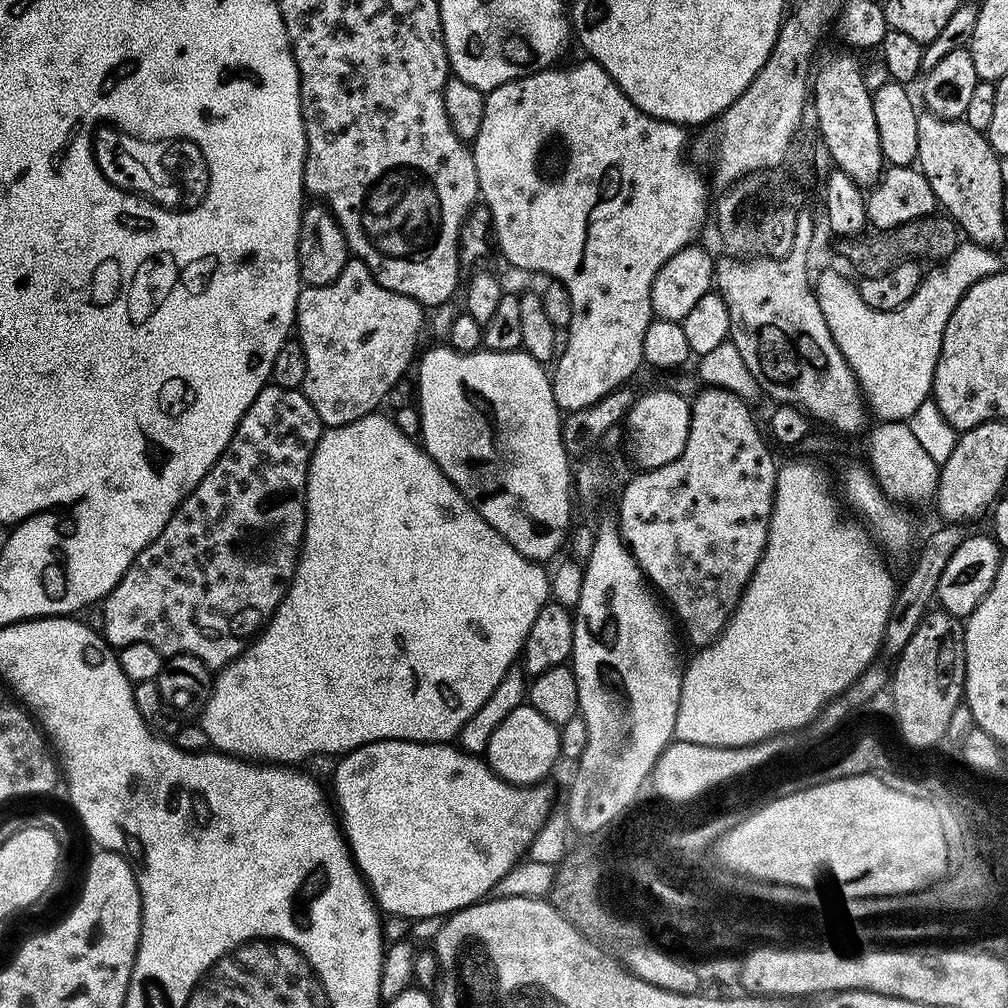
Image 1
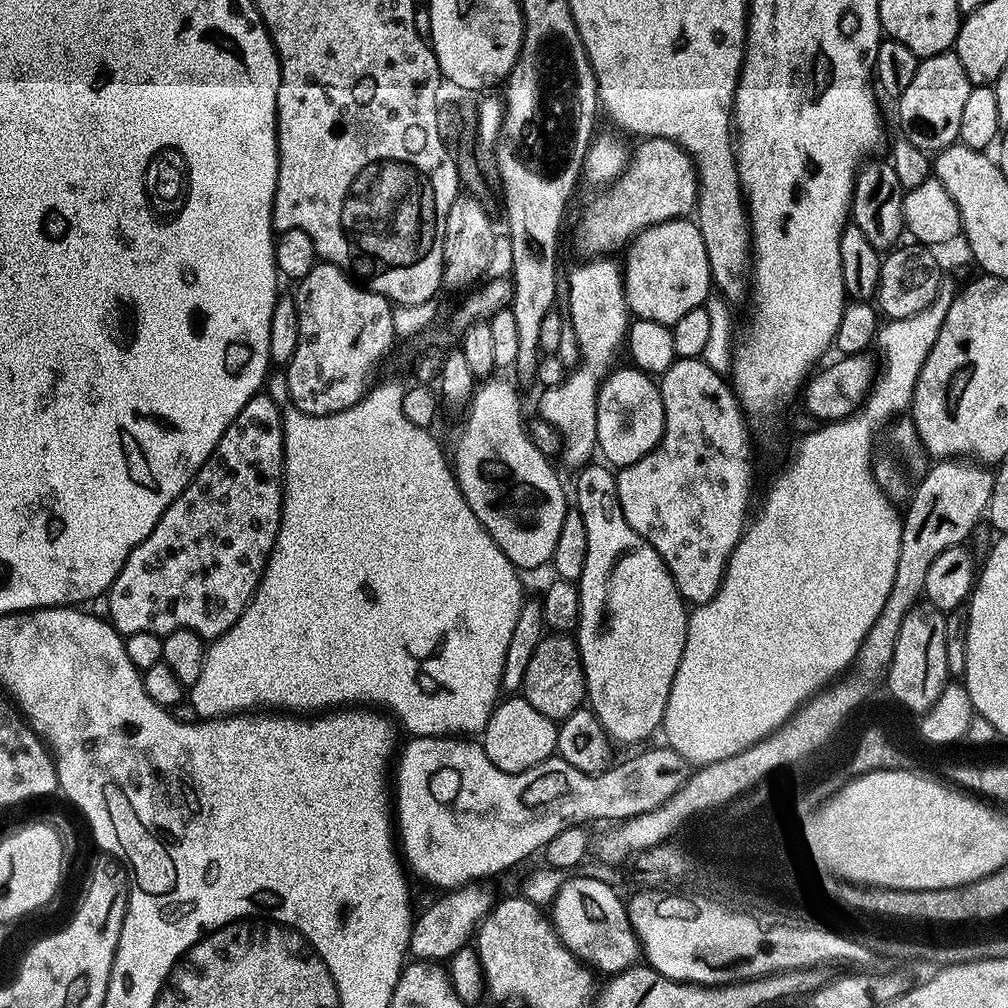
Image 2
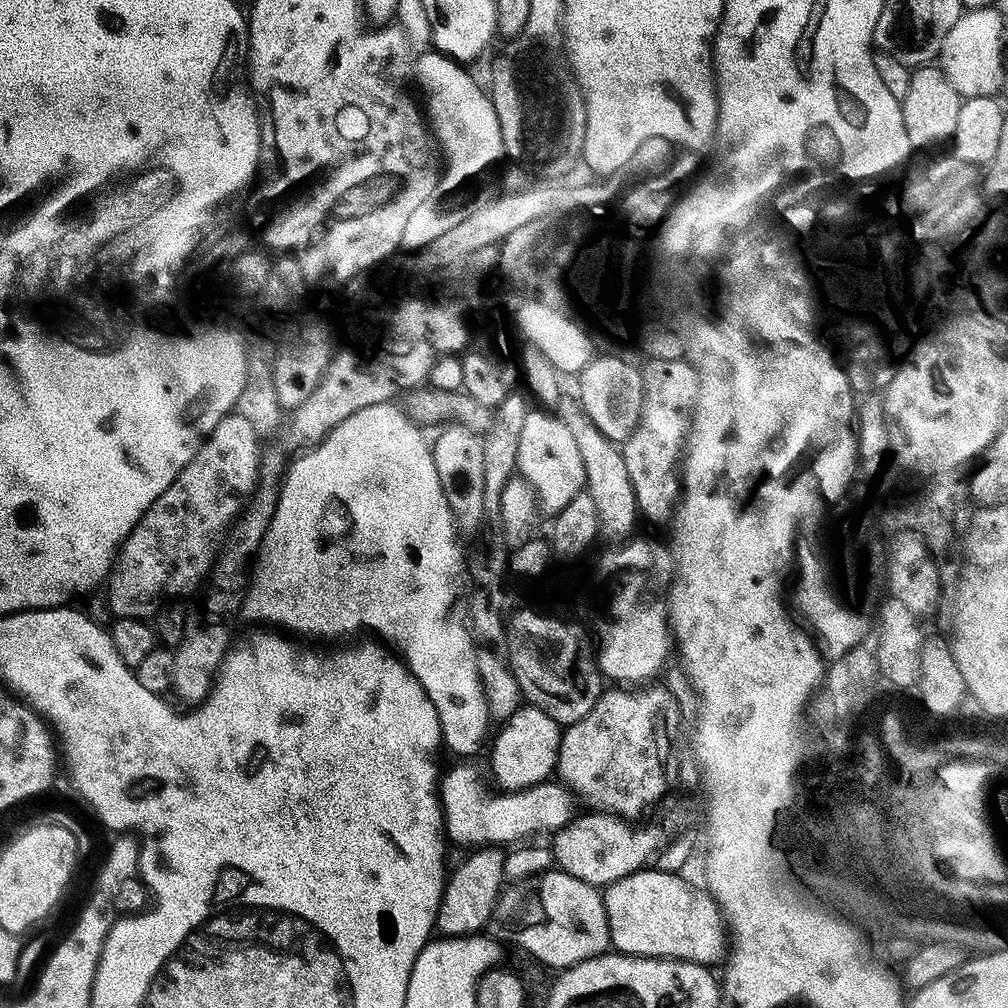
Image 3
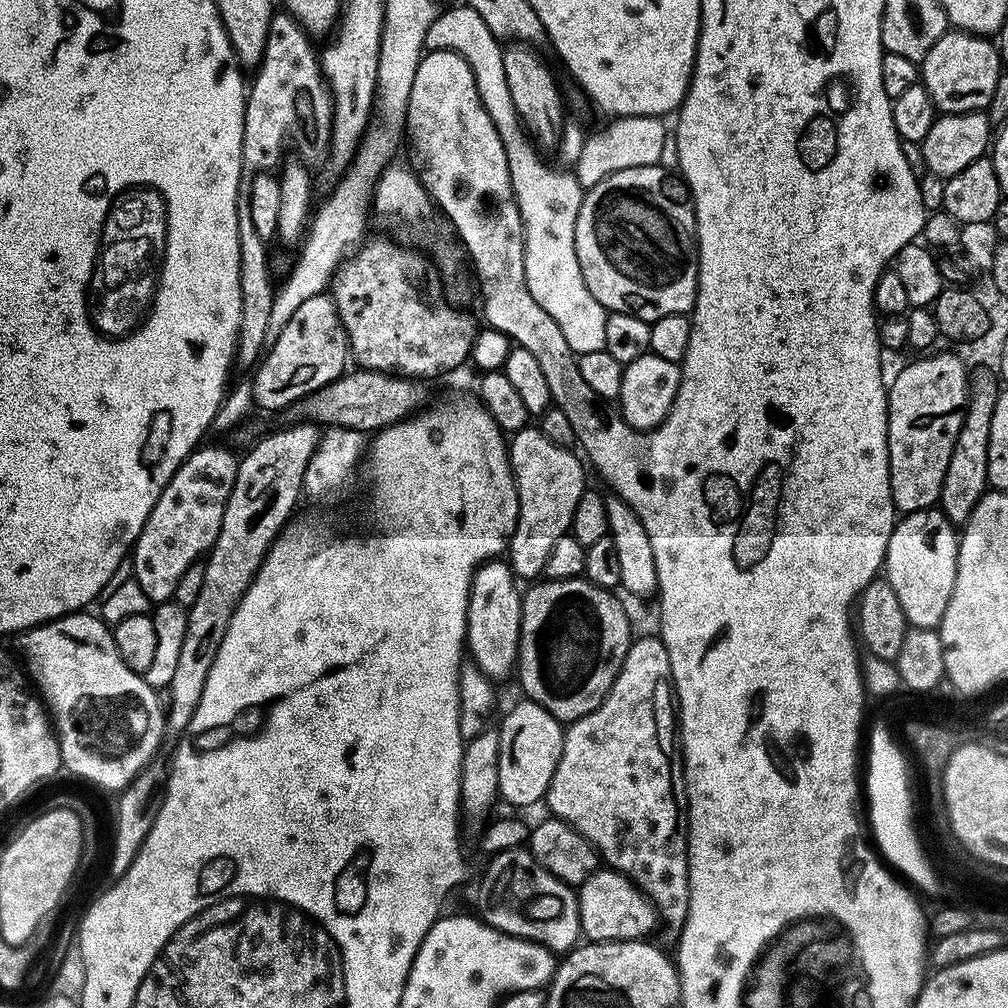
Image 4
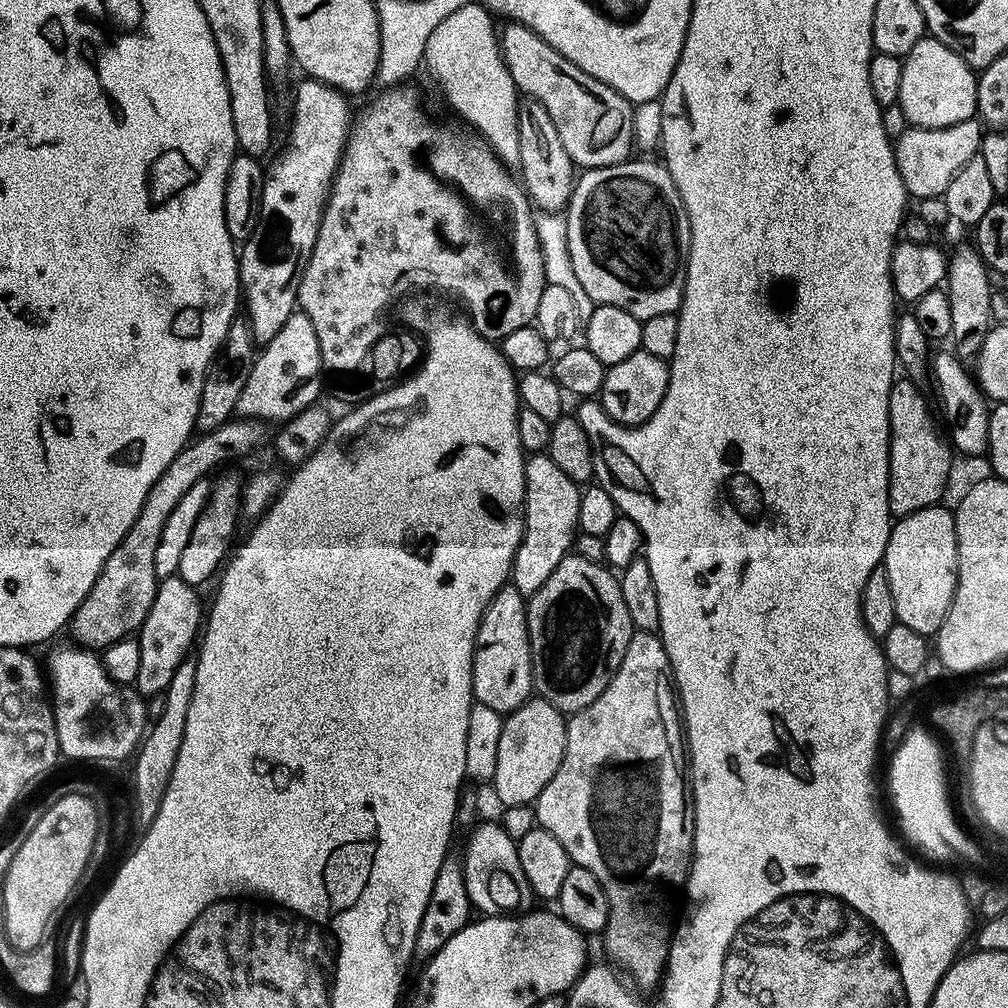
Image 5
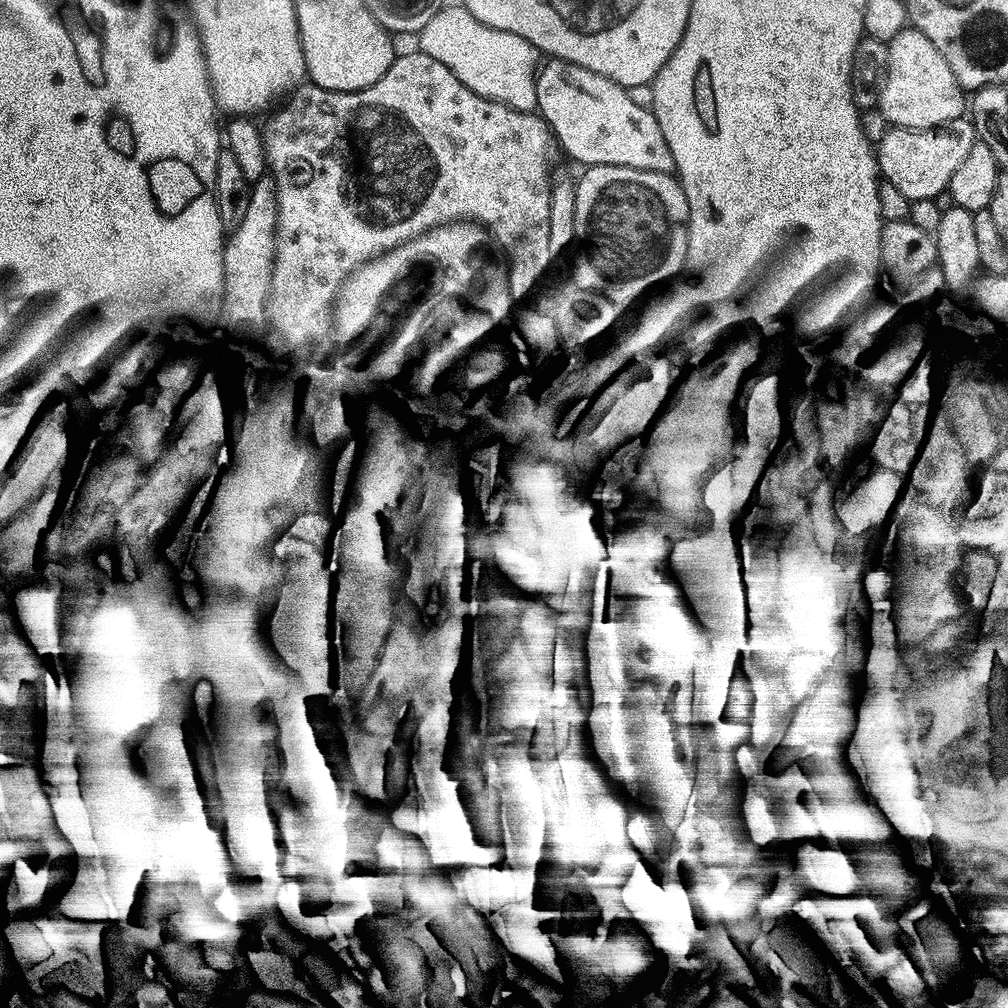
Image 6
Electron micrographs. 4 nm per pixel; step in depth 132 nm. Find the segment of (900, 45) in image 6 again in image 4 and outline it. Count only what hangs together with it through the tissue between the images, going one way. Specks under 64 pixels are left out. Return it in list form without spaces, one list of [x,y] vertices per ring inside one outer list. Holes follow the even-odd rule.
[[[949,30],[945,32],[930,54],[919,61],[919,83],[928,92],[936,110],[950,112],[979,112],[986,110],[994,98],[994,86],[1002,71],[1002,61],[997,45],[991,39],[977,36],[971,32]]]

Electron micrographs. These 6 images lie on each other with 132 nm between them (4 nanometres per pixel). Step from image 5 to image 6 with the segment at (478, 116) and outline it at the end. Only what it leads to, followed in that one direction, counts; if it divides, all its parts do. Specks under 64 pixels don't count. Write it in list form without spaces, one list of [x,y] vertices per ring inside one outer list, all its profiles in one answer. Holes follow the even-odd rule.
[[[437,11],[436,17],[422,30],[418,41],[419,51],[438,58],[458,78],[492,97],[500,97],[513,105],[535,106],[538,102],[537,87],[541,68],[545,59],[522,38],[514,38],[514,34],[502,34],[498,30],[490,30],[486,26],[478,26],[474,18],[465,12]]]

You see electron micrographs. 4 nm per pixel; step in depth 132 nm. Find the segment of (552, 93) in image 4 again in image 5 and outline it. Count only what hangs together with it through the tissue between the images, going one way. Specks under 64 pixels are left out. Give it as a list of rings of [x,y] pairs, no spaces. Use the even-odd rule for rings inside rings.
[[[524,98],[519,101],[518,110],[518,154],[520,162],[518,170],[522,175],[522,183],[529,195],[531,203],[541,213],[560,214],[567,209],[568,199],[572,196],[572,189],[578,179],[577,169],[574,167],[566,149],[562,146],[554,121],[549,111],[542,106],[541,101]]]

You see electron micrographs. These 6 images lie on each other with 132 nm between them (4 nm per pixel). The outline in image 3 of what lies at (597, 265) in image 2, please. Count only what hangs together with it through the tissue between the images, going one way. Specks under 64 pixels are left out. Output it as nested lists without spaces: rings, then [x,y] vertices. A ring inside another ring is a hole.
[[[529,410],[519,435],[515,471],[525,480],[536,495],[536,503],[545,517],[558,515],[578,493],[585,491],[586,470],[574,434],[562,422],[559,415],[548,410]]]

